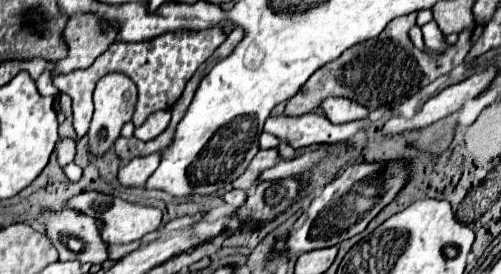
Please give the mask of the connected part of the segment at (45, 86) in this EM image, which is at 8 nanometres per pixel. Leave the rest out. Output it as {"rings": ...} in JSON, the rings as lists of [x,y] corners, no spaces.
{"rings":[[[45,71],[43,73],[43,77],[39,77],[37,81],[35,81],[35,85],[37,85],[37,89],[39,89],[39,93],[45,97],[45,95],[51,95],[51,97],[57,97],[59,95],[59,91],[53,87],[53,83],[51,83],[51,75]]]}

